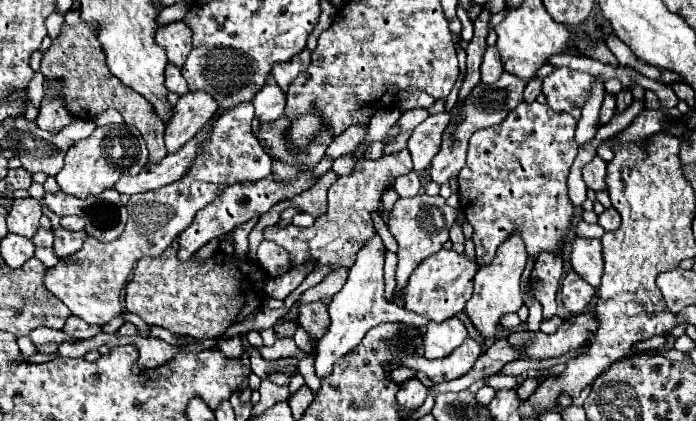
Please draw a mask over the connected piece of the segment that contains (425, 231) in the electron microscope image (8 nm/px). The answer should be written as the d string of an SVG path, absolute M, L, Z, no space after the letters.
M418 195L418 197L406 197L400 199L392 211L392 221L388 223L390 233L394 235L394 239L398 241L398 269L396 269L396 289L394 289L394 301L398 305L402 305L400 299L400 287L404 287L404 283L408 281L410 273L414 271L414 267L426 259L428 255L436 253L442 249L442 245L448 241L448 233L450 227L454 225L456 217L460 215L460 209L454 209L450 205L446 205L446 201L436 195Z

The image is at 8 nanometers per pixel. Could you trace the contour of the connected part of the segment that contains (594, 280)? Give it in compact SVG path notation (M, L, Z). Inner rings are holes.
M576 237L572 241L572 255L570 255L572 269L586 279L592 287L600 285L602 275L602 255L600 255L600 239L582 239Z

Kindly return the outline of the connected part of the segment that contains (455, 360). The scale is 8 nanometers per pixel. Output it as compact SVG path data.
M468 337L460 347L456 347L450 355L446 355L442 359L426 359L422 355L406 355L406 357L400 357L397 362L391 361L388 368L408 367L428 375L428 379L432 383L446 383L446 381L466 375L474 367L474 363L480 355L482 355L480 345Z

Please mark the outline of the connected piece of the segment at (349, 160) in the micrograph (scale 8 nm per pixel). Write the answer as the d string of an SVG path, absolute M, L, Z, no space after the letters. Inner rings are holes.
M352 155L338 157L338 159L334 159L334 163L332 163L332 171L334 171L336 175L346 175L348 171L352 171L352 167L354 167L354 157L352 157Z

